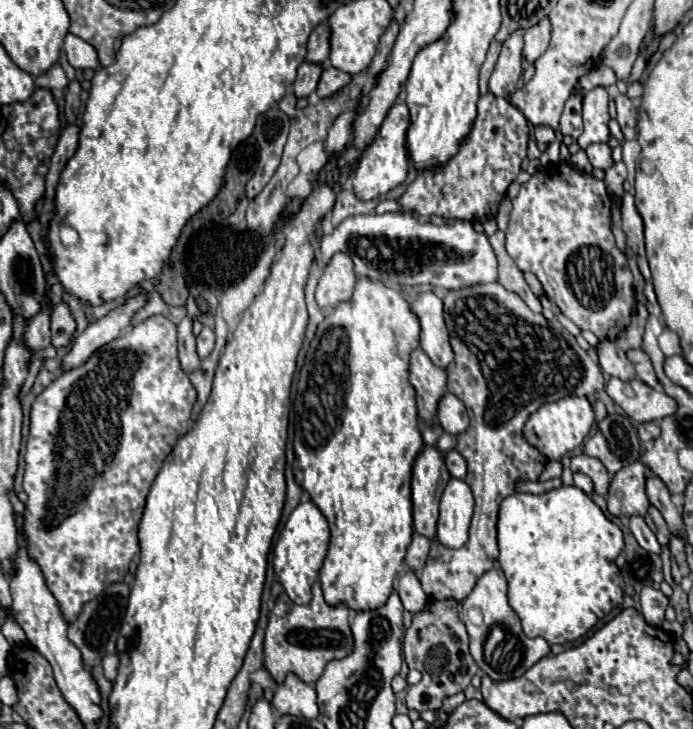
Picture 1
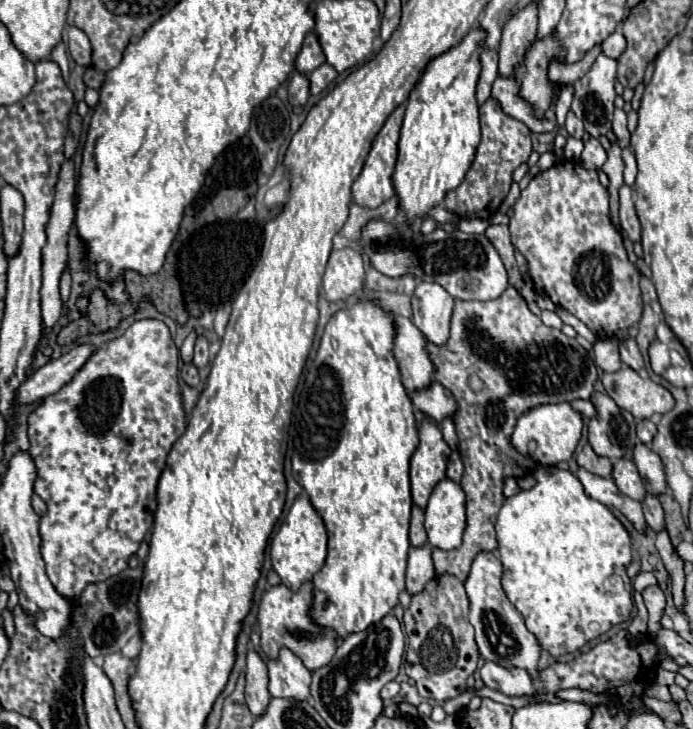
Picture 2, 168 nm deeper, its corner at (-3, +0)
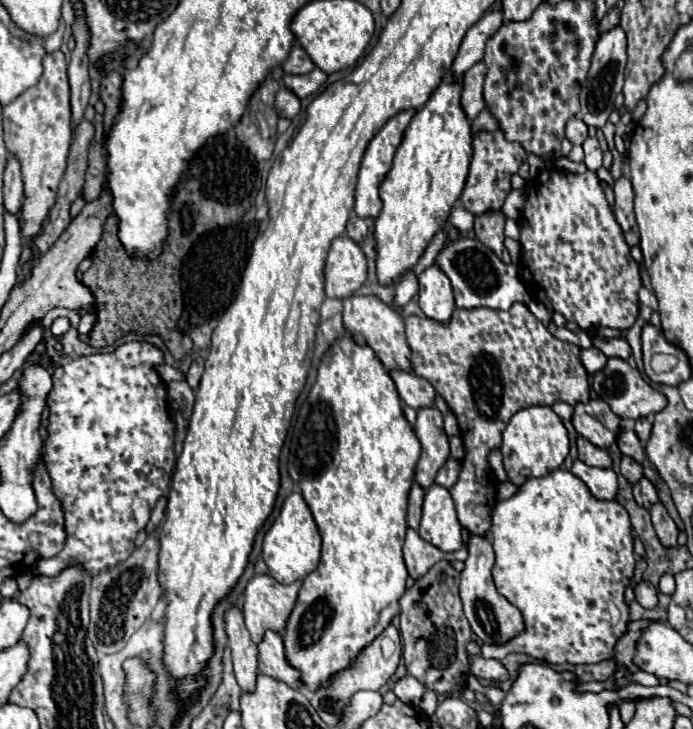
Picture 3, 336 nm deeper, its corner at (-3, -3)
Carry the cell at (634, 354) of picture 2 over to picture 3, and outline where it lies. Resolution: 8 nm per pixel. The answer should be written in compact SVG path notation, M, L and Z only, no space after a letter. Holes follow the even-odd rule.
M593 337L593 345L603 351L607 357L619 357L629 361L631 359L631 347L625 339L605 339L605 337Z

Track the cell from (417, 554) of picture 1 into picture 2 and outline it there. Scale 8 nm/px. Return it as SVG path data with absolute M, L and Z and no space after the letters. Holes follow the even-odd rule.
M413 506L413 510L411 510L409 540L411 540L413 546L427 544L427 534L425 534L425 528L423 528L423 510L421 510L421 506Z

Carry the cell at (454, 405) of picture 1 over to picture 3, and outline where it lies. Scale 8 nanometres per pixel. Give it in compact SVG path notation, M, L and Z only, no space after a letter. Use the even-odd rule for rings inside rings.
M391 371L391 377L393 377L399 397L405 405L409 405L417 411L435 405L437 391L427 379L421 379L413 373L407 373L407 371Z

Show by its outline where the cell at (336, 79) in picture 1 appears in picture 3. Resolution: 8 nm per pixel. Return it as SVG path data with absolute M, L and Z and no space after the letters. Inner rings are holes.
M313 69L307 75L285 75L283 77L285 87L289 87L291 91L295 91L301 99L305 99L311 93L315 93L325 81L327 81L327 73L321 71L321 69Z

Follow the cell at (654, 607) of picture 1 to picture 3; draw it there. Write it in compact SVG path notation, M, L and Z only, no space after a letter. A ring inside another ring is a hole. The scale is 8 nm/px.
M643 581L643 583L639 583L637 587L635 587L635 599L639 601L639 605L641 607L645 607L645 609L655 609L657 607L657 587L653 587L651 583L647 583L647 581Z

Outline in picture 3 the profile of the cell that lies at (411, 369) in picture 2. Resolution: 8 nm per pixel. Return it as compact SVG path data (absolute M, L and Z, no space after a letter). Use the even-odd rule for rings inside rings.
M361 295L347 297L343 305L345 305L343 307L345 329L353 335L357 343L369 345L389 371L395 369L409 371L409 373L413 371L413 365L409 363L409 343L405 339L405 321L391 305L385 305L377 297L361 297Z

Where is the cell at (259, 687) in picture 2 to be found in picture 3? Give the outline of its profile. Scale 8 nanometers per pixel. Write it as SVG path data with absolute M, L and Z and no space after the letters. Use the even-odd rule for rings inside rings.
M237 607L229 609L225 619L227 619L227 635L229 635L229 647L233 655L237 683L243 691L253 691L253 683L257 681L257 675L259 675L257 645L249 639L249 631L245 631L245 623Z

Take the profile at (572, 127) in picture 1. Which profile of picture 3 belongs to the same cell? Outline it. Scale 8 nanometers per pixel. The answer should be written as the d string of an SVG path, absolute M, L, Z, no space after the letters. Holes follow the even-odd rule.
M569 119L569 123L565 125L565 137L573 143L573 145L581 145L587 139L587 125L579 119Z

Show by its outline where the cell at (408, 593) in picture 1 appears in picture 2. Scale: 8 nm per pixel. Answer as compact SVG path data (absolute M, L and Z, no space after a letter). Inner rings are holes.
M423 544L423 546L411 546L409 548L409 558L407 558L407 590L411 594L421 592L421 588L435 576L433 560L431 560L433 546Z

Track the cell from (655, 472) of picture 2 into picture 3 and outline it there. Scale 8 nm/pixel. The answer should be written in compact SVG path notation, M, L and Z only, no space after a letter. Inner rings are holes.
M623 429L617 437L617 445L621 449L623 455L629 455L631 459L637 459L637 463L645 463L647 461L647 455L645 455L645 447L641 445L641 441L637 439L635 431L627 431Z

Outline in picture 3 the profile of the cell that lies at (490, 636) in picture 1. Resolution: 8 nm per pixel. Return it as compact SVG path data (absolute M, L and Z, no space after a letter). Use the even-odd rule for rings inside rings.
M471 537L469 539L469 557L465 559L465 569L461 571L459 595L463 601L463 613L473 629L473 633L485 645L505 645L509 639L515 639L521 631L525 631L521 611L511 605L505 597L501 597L495 589L491 569L495 565L495 553L485 537Z

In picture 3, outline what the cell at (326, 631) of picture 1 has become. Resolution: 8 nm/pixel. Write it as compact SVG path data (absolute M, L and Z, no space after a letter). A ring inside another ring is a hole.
M255 575L245 589L245 625L251 633L253 643L261 643L265 637L265 631L277 631L277 635L285 635L285 623L297 603L297 593L301 589L301 581L295 581L291 585L281 585L277 583L271 575Z

